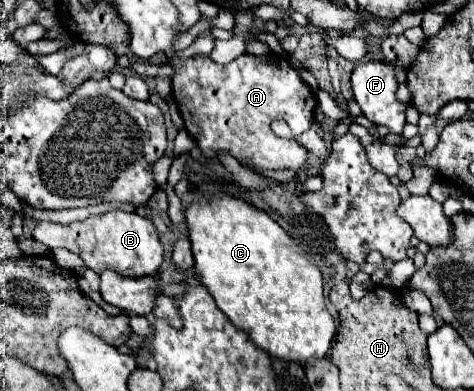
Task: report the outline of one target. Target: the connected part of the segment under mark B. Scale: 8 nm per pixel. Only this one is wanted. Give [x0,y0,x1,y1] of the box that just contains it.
[32,209,162,277]

